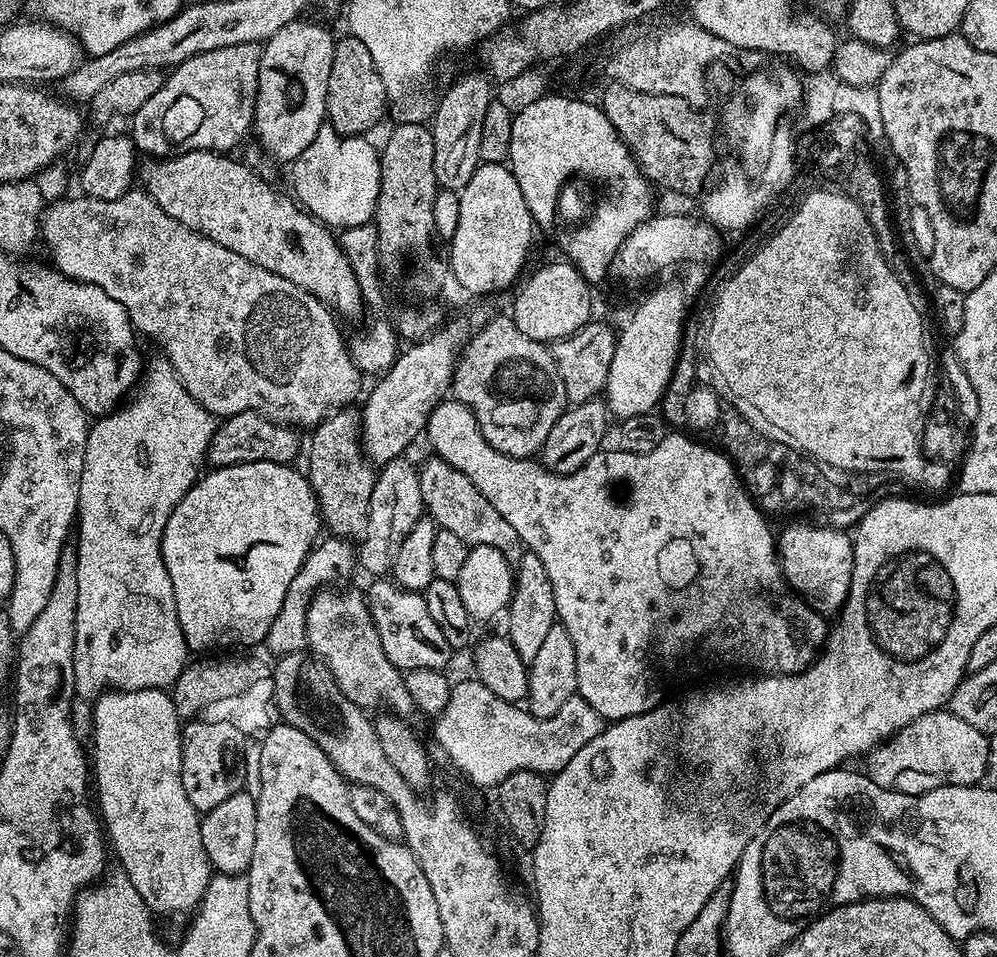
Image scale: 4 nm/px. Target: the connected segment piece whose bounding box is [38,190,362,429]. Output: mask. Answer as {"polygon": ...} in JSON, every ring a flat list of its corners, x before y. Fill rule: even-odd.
{"polygon":[[130,190,122,194,122,198,113,200,95,200,92,196,77,194,73,200,63,198,45,207,38,225,38,236,42,244,44,240,45,246,52,254,51,263,57,272,70,276,73,280,80,280,83,284,97,284,107,296,114,298,114,302,122,302,126,314,132,319,133,329,141,337,149,336,164,351,161,352,163,359,171,362,172,369,176,371,176,377,180,379,185,390,217,418,227,418,239,412,257,412,278,421,279,424,311,429,333,412,353,403,352,399,360,392,362,373,352,360,346,336,344,338,340,333,340,328,336,325,337,317,332,309,314,298,314,294,294,286,294,282,286,282,286,278,242,258,242,254,234,254,234,250,218,246,218,242,182,226,182,222,170,218,166,210,162,210,162,206,158,206,158,202,154,202,154,198,149,196,147,191,136,191]]}

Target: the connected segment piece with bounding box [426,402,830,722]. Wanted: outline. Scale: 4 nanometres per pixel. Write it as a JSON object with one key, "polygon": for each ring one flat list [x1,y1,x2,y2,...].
{"polygon":[[442,402,430,414,426,440,428,436,428,444,439,459,454,466,454,470,466,474,466,478,478,486,482,498,486,498,486,502,490,502,490,506,494,506,494,510,498,510,498,514,502,514,502,518,506,518,506,522,518,530,518,538,525,549,542,558,542,566,546,566,546,574,550,577,550,586,554,586,556,619,570,634,570,642,574,642,576,691,606,722,646,714,650,709,657,708,664,703,671,693,668,691,675,684,691,678,692,668,700,672,703,668,716,668,719,664,725,664,728,668,757,668,757,673,770,676,793,676,795,672,809,668,823,649,828,639,829,625,824,625,825,617,821,613,814,611,801,596,789,589,788,581,780,570,777,537,768,529,764,521,765,513,758,507,749,489,740,485,736,468,731,464,733,461,727,455,724,457,722,453,684,436,688,434,669,434,662,442,658,442,658,446,654,446,654,450,650,450,650,454,601,450,595,452,578,470,559,476,548,472,535,459,514,458,494,450,494,446,486,442,472,411,462,403,448,403]]}

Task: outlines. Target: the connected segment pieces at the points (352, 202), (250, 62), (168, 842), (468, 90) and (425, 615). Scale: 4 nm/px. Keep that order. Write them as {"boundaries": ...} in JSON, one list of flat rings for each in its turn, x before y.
{"boundaries":[[[325,122,318,130,314,142,310,142,306,150,302,150,297,160,291,161,290,168,293,188,291,191,295,199,305,212,315,216,321,224,333,230,343,230,367,224,375,217,380,189,380,154,377,145,372,145,368,138,343,135]],[[243,44,242,46,222,46,222,50,206,50,206,54,198,54,194,58,186,58,186,62,177,64,175,68,167,73,166,79,156,93,151,94,146,102,143,102,140,109,130,117,132,129,130,135,137,149,144,152,148,158,167,158,170,156,181,156,187,152,218,152,221,154,231,153,231,148,236,148,244,140,244,135,251,133,254,128,256,118,256,95,258,94,258,70,260,69,260,50,259,44]],[[133,688,131,690,108,690,103,694,95,697,94,703,96,705,92,708,92,748,90,744,90,754,94,759,94,792,100,795,100,808,98,804,98,816,102,821,103,827,106,829,107,839,110,841,110,848,116,851,116,856,120,859,119,867,128,875,128,880,134,886,134,890,138,890,138,894,142,894,142,898,146,902,146,906,157,917,160,916,184,916,195,913,199,909,200,904,204,901,204,895,208,893,208,884,212,881,214,875,214,869,211,864,208,863,208,855,206,854,206,846,202,846,202,830,200,829,201,813,197,812,195,806,190,802,190,798,186,798,186,790,182,787,182,742,180,741,180,729,182,727,182,719,176,713,175,702,172,700,171,695,165,689,162,688]],[[483,71,480,72,468,72,465,76,458,77,456,82,445,90,444,97,438,102,435,101,430,127,434,138,434,174,440,188,459,192,466,186,466,182,470,182,470,178,474,178,474,170,482,163,478,145,482,143,482,121,486,119,486,110,494,99,494,84]],[[376,578,366,588,368,609,374,618,374,626,378,632,378,642,382,642,382,650,386,650,386,658,396,668,405,673,414,670,444,670,454,656,450,642,438,630,434,618,430,618,430,610,426,607,423,595,401,588,391,578]]]}

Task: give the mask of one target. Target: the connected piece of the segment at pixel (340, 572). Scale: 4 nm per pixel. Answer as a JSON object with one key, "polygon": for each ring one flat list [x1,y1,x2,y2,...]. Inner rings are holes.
{"polygon":[[329,535,328,540,321,539,304,559,304,564,294,574,294,582,290,582,290,590,286,590,286,598,278,616,268,631,266,648,273,652,273,657,279,658,286,654,305,651,308,639,306,638,306,614,313,596,317,592,327,589,335,580,348,576,358,564,358,552,353,541,341,540,339,536],[324,540,324,541,323,541],[321,542,321,544,320,544]]}

